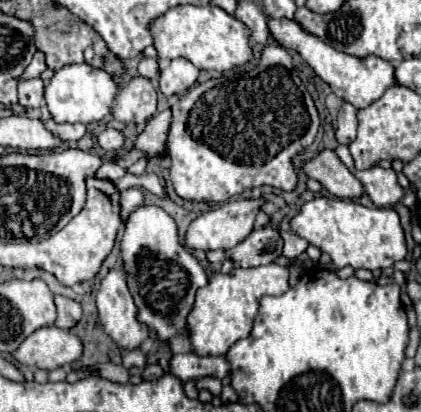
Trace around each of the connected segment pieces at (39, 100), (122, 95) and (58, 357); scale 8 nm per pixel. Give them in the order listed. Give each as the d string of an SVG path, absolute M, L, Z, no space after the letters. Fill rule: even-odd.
M40 77L20 81L18 84L18 98L20 98L22 106L26 108L41 108L46 114L46 119L51 118L44 98L44 82ZM38 82L40 82L40 86L38 86Z
M144 76L130 78L118 92L112 114L124 124L144 124L156 112L156 90Z
M56 326L38 328L32 332L14 352L20 364L36 366L42 370L54 370L64 364L72 364L82 356L82 342L70 330Z

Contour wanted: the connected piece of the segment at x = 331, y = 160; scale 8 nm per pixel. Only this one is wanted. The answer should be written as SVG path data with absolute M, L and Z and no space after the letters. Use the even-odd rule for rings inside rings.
M322 150L306 160L302 172L308 178L318 180L330 194L338 198L358 198L364 194L364 186L332 150ZM318 158L322 158L322 162L318 162Z

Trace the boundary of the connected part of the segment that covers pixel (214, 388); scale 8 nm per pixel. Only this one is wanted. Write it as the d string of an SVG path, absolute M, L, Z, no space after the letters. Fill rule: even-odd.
M200 378L198 382L196 382L196 388L198 390L210 390L214 396L218 396L220 394L220 390L222 390L222 382L220 382L220 378Z

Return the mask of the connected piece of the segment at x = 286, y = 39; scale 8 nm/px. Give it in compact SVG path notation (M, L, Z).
M268 18L268 30L270 36L286 50L296 50L304 62L332 88L332 92L350 102L356 108L366 108L372 102L376 102L388 86L396 84L394 78L394 66L388 60L382 60L378 56L368 56L368 58L356 58L352 54L340 54L314 34L308 34L296 20L290 18Z

